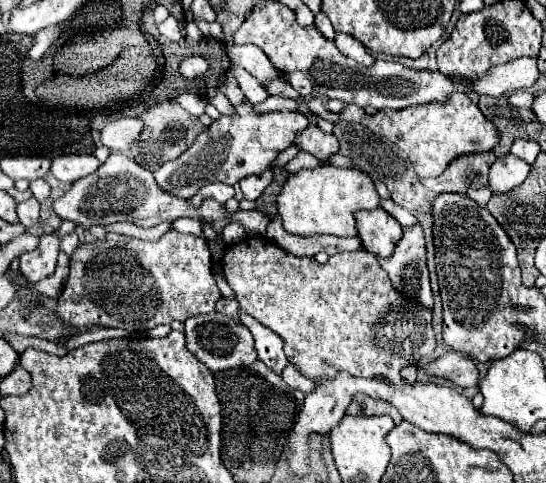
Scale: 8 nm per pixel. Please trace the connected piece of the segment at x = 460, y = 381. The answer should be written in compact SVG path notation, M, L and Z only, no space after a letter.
M454 350L446 352L444 356L440 356L434 364L428 364L426 372L434 374L434 376L448 378L460 388L478 386L478 378L480 378L474 360L464 356L462 352L454 352Z

